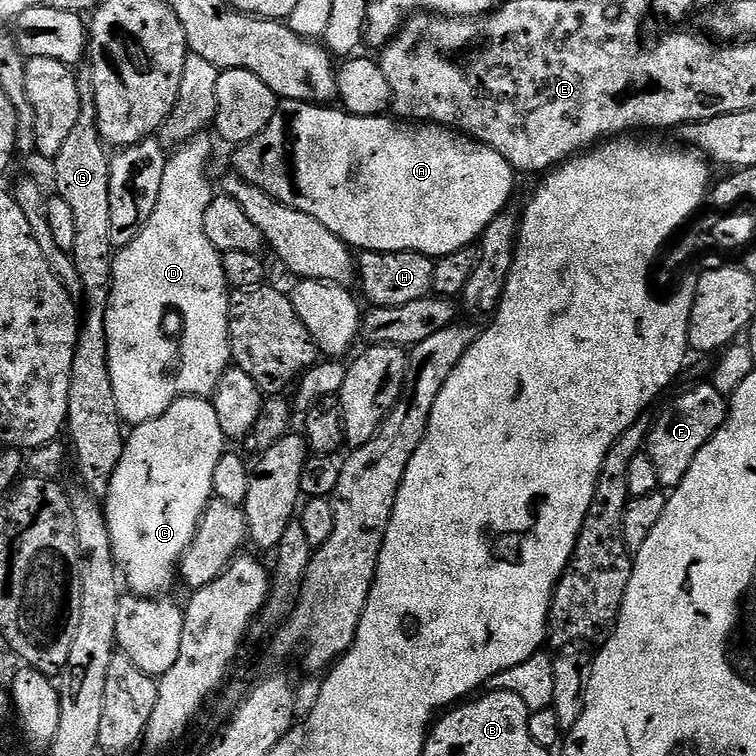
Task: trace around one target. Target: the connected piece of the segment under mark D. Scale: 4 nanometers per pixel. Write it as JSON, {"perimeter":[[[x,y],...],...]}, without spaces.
{"perimeter":[[[184,142],[173,156],[165,159],[162,180],[139,232],[110,260],[110,283],[106,288],[108,305],[102,308],[104,344],[108,347],[113,404],[117,417],[128,426],[158,418],[175,400],[184,396],[209,397],[215,391],[217,381],[230,367],[230,286],[222,270],[221,253],[202,230],[204,211],[214,199],[214,191],[204,177],[208,148],[204,144],[188,143],[192,142]]]}

